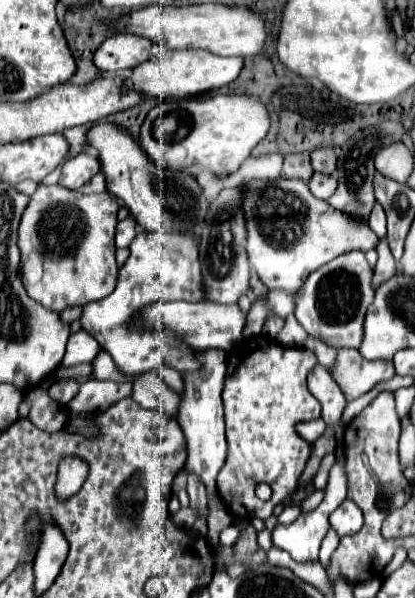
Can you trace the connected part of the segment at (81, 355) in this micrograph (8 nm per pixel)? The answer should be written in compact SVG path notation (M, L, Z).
M85 329L71 333L71 337L67 341L67 351L65 351L63 361L61 361L61 367L91 363L93 357L97 355L97 351L99 351L99 343Z

